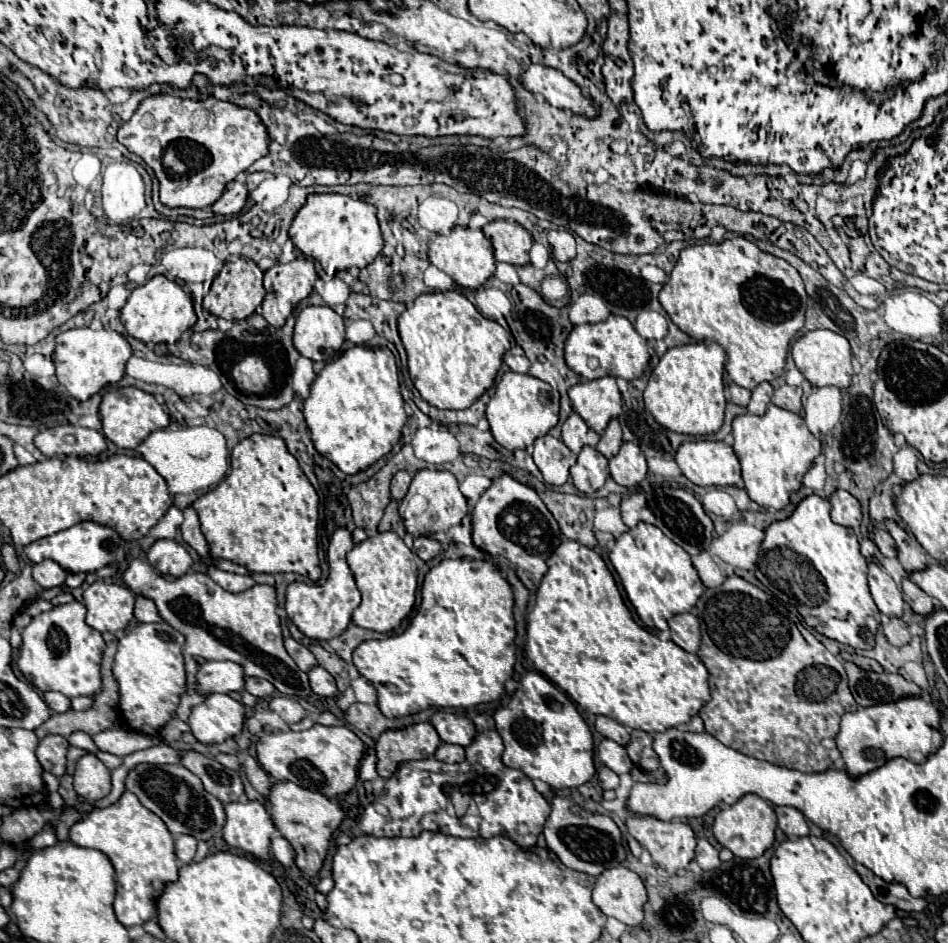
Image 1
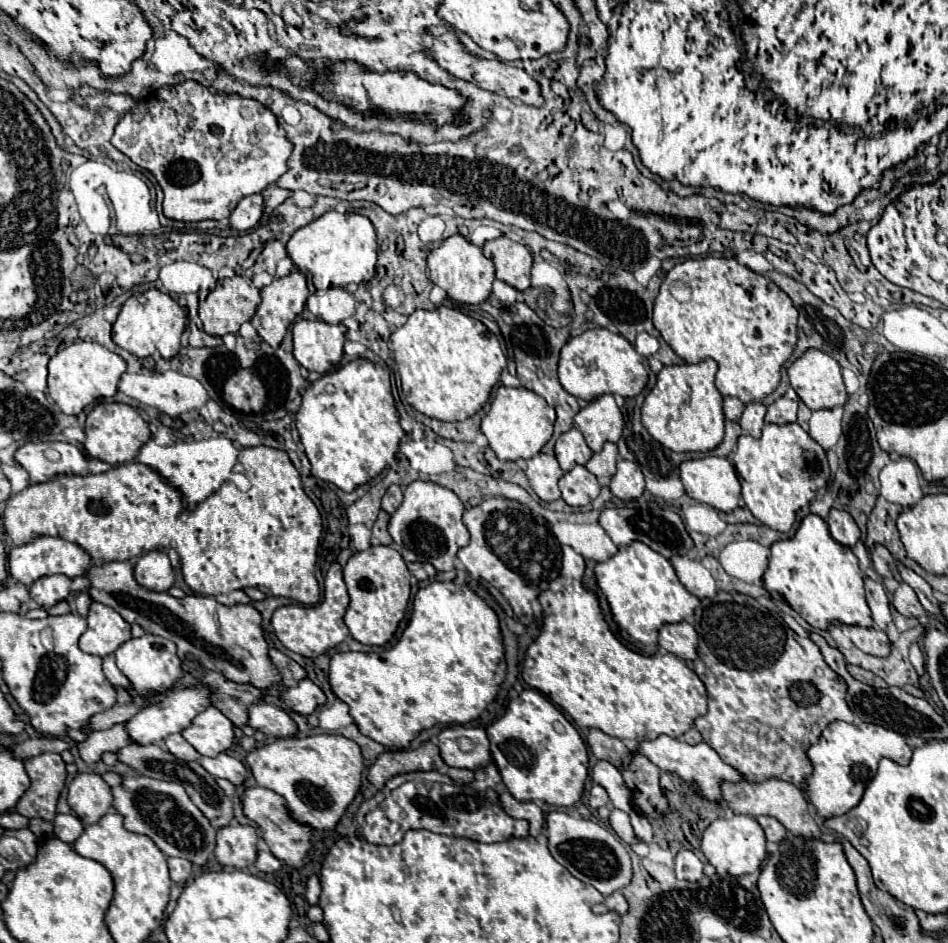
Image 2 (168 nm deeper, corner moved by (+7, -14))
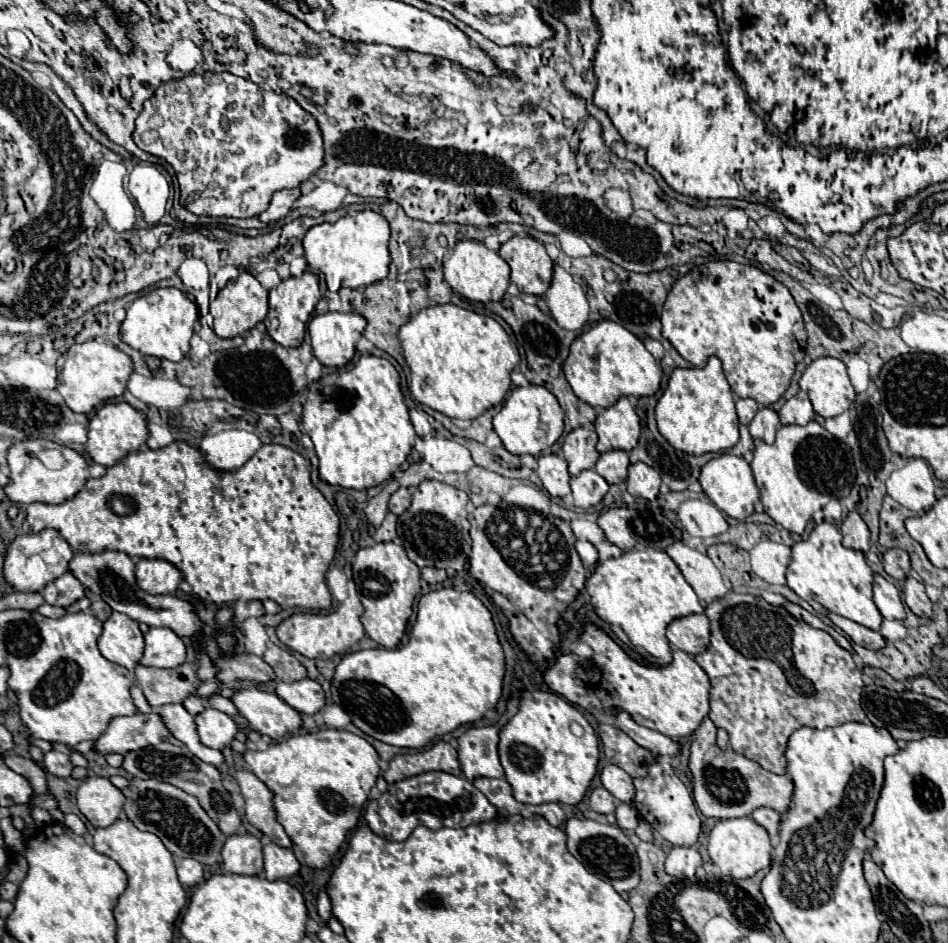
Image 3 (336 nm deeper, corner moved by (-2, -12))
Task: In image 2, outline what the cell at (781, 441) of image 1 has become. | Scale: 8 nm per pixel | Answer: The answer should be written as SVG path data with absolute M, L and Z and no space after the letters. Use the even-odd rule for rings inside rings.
M765 424L761 438L753 438L749 434L739 436L737 448L733 454L733 464L735 464L735 470L741 480L741 494L743 494L747 508L761 524L765 524L777 532L789 532L795 522L797 510L803 504L809 504L809 500L815 496L815 492L819 488L825 488L827 480L829 480L829 464L827 464L823 448L799 424L783 424L783 426Z

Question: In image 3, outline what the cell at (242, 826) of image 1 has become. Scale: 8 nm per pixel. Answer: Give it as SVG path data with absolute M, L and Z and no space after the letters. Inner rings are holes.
M234 834L226 840L222 848L224 870L232 874L248 874L262 876L264 860L262 860L262 844L252 834Z

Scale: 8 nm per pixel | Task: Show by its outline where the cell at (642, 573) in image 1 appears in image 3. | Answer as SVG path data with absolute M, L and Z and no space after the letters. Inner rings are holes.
M634 548L624 552L620 558L600 562L588 578L586 588L594 614L610 626L618 624L634 646L642 646L658 662L658 666L668 666L672 662L672 650L666 640L668 624L674 618L700 614L706 608L706 602L696 596L672 558L654 548Z

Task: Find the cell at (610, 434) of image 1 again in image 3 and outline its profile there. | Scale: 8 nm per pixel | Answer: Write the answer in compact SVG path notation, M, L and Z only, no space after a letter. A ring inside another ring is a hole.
M612 450L600 456L600 460L596 462L594 470L608 482L608 484L618 484L624 482L628 478L628 454L624 450Z

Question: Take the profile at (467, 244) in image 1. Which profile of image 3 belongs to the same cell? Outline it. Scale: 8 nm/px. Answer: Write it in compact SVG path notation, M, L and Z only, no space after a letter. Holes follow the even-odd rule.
M460 240L444 260L444 278L452 286L452 290L460 292L464 298L476 302L492 302L502 300L510 284L510 266L482 242Z

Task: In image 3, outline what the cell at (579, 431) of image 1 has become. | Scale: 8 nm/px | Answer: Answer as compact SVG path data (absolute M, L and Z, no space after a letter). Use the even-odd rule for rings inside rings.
M576 428L566 436L562 444L562 452L568 462L568 472L572 476L580 474L582 470L594 468L596 460L600 458L600 454L596 452L596 442L598 442L598 434L588 428Z

